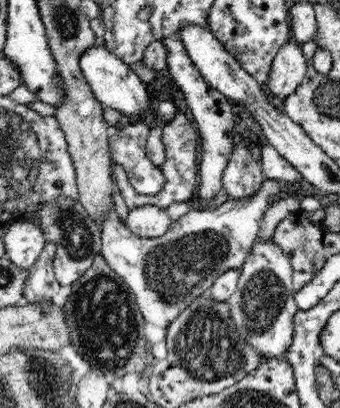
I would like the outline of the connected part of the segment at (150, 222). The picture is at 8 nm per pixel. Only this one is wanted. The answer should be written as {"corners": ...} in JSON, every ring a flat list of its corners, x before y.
{"corners":[[146,205,131,210,124,221,132,233,143,239,161,237,173,223,166,209,156,205]]}

